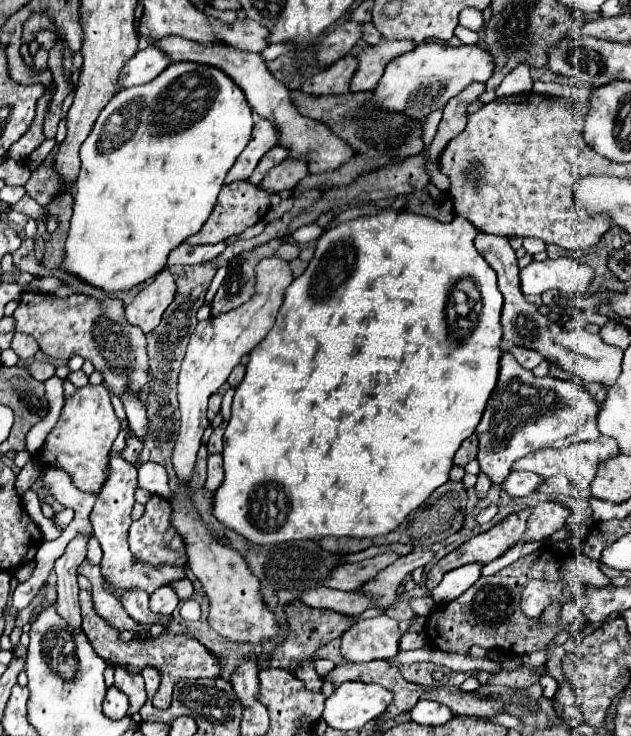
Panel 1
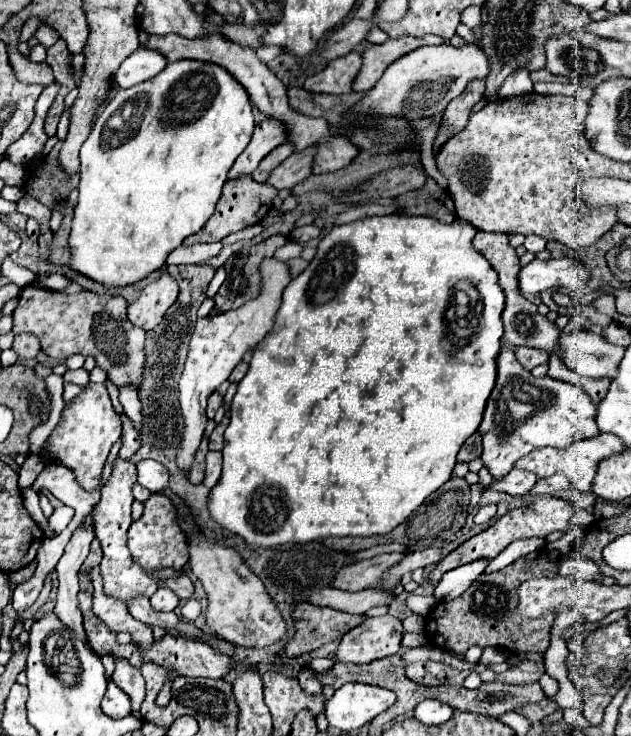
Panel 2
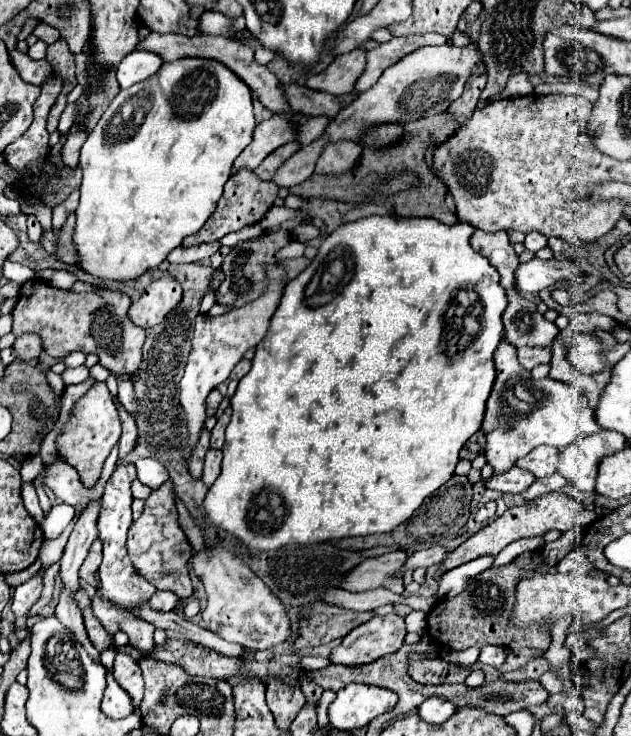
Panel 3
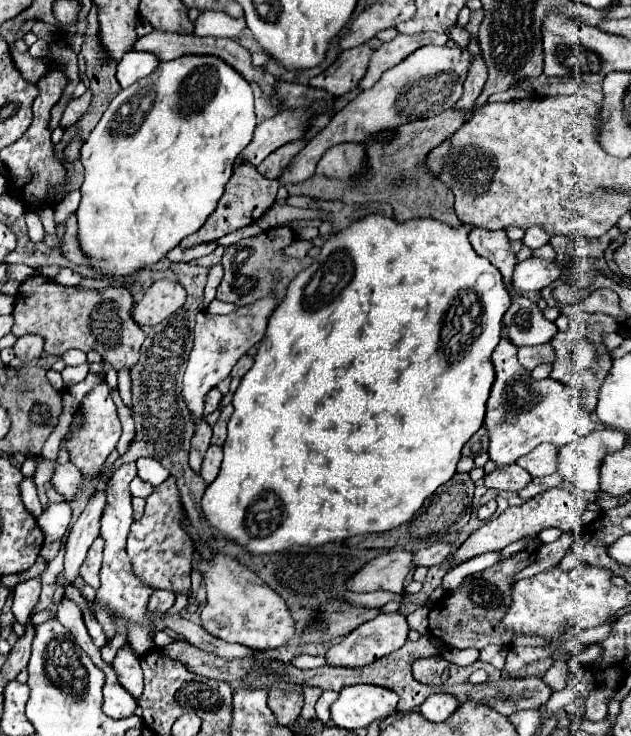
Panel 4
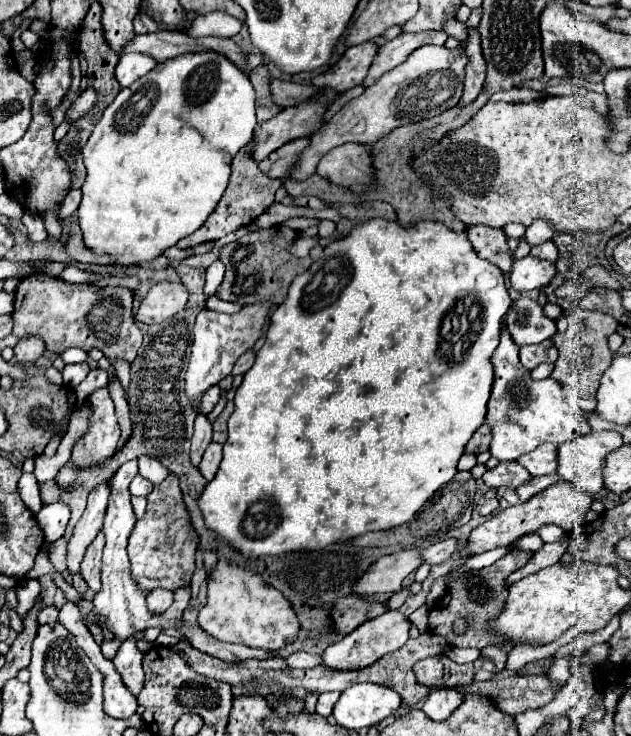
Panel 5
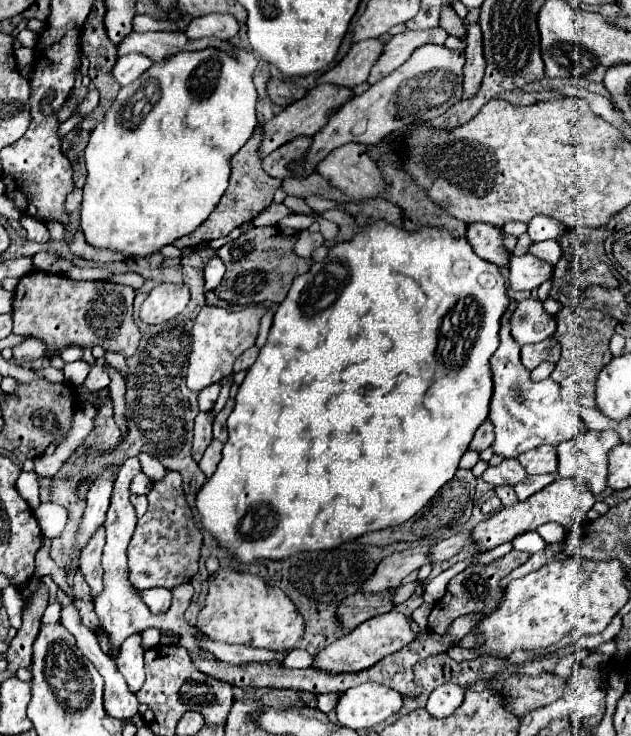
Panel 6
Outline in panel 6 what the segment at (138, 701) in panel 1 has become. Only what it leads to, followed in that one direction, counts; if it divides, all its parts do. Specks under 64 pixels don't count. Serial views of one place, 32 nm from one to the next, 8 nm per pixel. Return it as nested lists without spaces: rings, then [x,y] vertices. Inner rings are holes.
[[[132,634],[130,638],[124,640],[124,644],[120,646],[120,652],[118,656],[114,658],[116,662],[116,668],[120,670],[120,674],[124,676],[128,688],[136,694],[142,684],[144,684],[144,660],[142,660],[142,654],[144,650],[140,648],[140,634]]]

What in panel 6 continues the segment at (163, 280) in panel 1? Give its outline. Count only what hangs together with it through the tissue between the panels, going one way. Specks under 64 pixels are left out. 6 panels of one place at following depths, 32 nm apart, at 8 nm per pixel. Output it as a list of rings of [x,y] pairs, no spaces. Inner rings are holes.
[[[158,284],[154,286],[140,308],[140,320],[146,324],[164,324],[180,314],[190,300],[188,288],[180,284]]]

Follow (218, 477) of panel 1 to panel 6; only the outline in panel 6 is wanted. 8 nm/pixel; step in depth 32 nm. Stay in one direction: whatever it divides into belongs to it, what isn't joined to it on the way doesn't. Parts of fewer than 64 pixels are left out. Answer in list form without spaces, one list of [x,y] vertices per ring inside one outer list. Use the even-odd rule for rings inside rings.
[[[212,442],[208,448],[206,448],[206,452],[204,452],[204,456],[202,456],[202,460],[200,460],[200,470],[206,474],[206,478],[210,478],[214,472],[216,472],[216,466],[218,466],[218,462],[220,462],[220,458],[222,458],[222,446],[224,444],[220,444],[220,442]]]

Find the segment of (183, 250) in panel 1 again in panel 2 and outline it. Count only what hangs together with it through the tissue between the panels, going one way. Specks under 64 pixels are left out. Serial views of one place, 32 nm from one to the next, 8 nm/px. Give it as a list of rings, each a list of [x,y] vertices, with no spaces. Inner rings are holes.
[[[221,242],[201,243],[192,246],[178,246],[170,252],[168,264],[202,264],[212,256],[219,254],[223,247]]]

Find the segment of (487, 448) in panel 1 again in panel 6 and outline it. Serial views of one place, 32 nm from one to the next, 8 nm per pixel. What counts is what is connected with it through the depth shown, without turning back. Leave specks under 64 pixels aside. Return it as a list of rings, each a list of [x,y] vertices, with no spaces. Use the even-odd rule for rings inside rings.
[[[516,300],[510,302],[510,308],[502,318],[500,346],[490,358],[492,376],[494,376],[494,392],[488,412],[488,420],[494,424],[492,450],[504,460],[518,458],[522,452],[534,450],[536,446],[542,444],[556,446],[588,430],[584,418],[568,402],[562,400],[560,392],[554,392],[556,384],[552,380],[544,380],[544,382],[530,380],[530,372],[520,362],[520,346],[516,344],[516,340],[510,336],[508,330],[508,314],[512,314],[512,306],[516,306]]]

